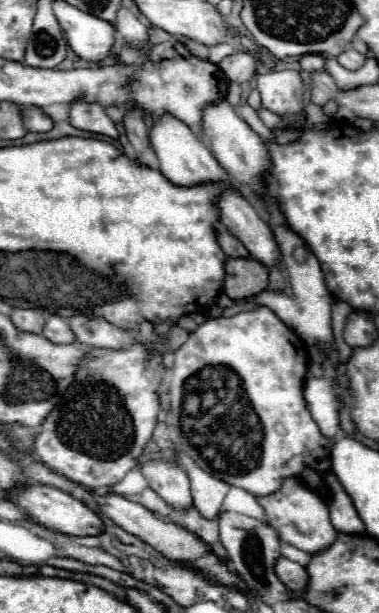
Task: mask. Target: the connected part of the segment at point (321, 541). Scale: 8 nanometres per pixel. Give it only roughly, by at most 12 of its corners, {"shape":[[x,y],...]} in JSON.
{"shape":[[298,478],[258,498],[280,540],[308,554],[338,536],[328,506]]}

